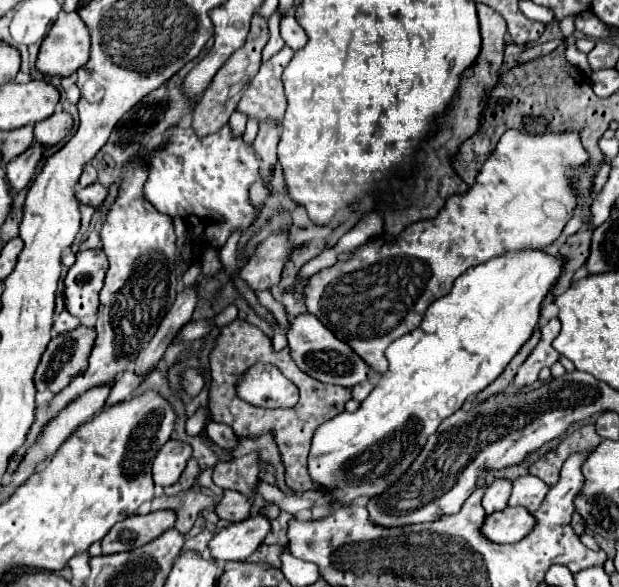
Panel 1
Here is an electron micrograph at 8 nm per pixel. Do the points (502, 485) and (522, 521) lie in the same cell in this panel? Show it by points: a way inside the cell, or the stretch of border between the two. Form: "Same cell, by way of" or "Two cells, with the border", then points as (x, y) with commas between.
Two cells, with the border (485, 515), (493, 514), (497, 511), (502, 511), (504, 510), (504, 508), (506, 508), (506, 506), (509, 505)

